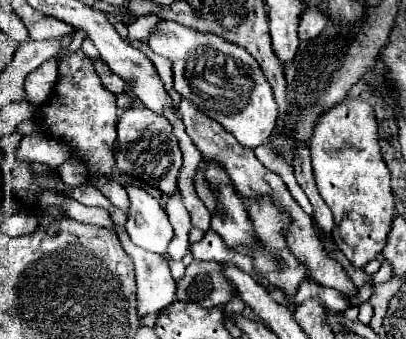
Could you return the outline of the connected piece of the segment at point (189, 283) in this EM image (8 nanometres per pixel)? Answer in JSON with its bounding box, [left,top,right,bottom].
[176,262,236,308]

